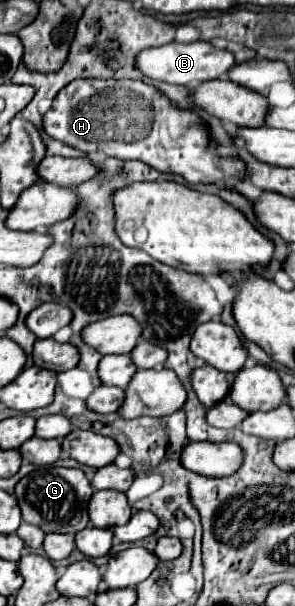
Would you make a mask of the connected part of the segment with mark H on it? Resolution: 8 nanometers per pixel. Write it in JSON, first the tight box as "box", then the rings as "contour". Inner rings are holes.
{"box":[42,79,244,189],"contour":[[[78,79],[66,85],[56,97],[52,107],[42,115],[42,129],[46,135],[90,153],[104,153],[108,157],[116,159],[138,159],[162,173],[178,173],[188,183],[216,183],[224,181],[228,189],[234,189],[234,185],[242,179],[244,163],[236,157],[222,157],[218,155],[216,147],[210,145],[208,131],[198,119],[198,115],[190,111],[176,109],[156,87],[144,85],[142,81],[132,79]]]}

